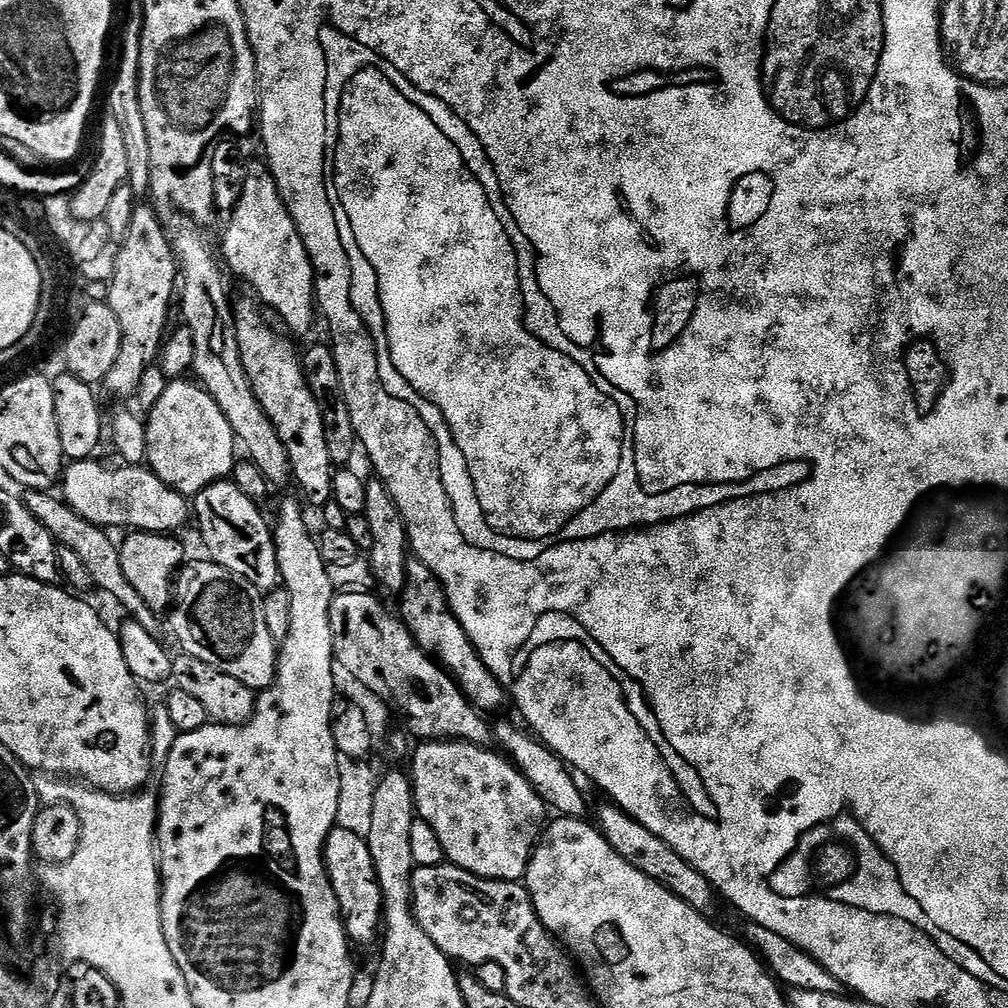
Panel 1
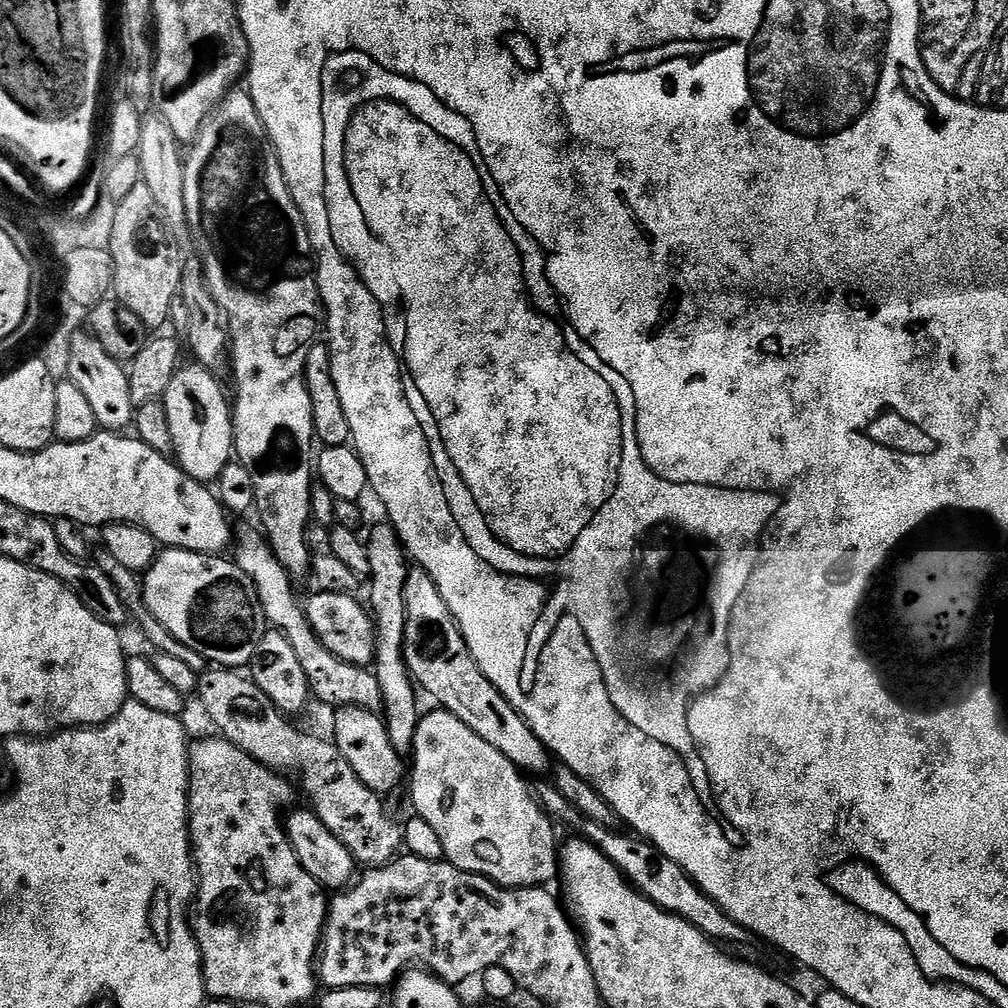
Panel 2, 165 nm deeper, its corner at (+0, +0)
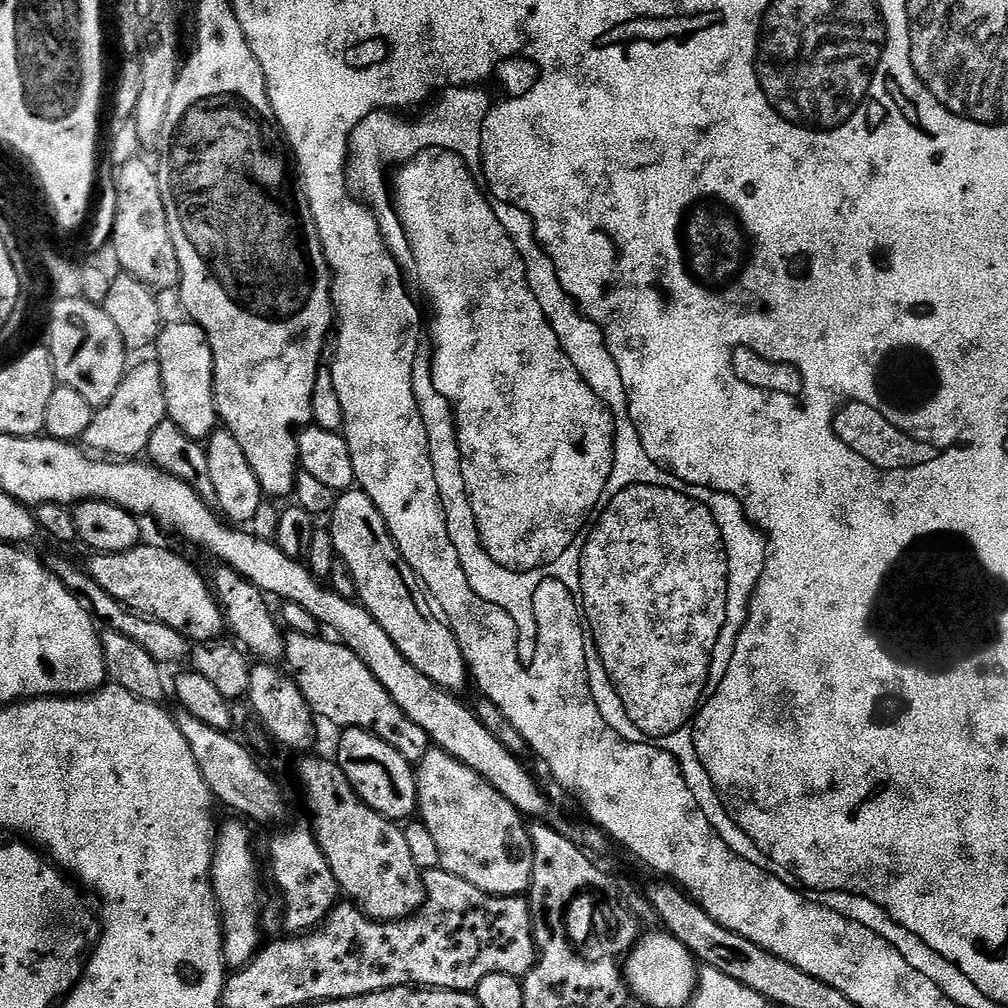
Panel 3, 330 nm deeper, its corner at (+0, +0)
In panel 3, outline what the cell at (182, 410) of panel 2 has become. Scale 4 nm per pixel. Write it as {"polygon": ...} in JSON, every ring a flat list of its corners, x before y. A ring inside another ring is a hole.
{"polygon":[[165,323,154,345,166,390,168,419,173,420,190,438,204,442,218,428,216,391,214,390,214,358,208,335,197,324]]}

